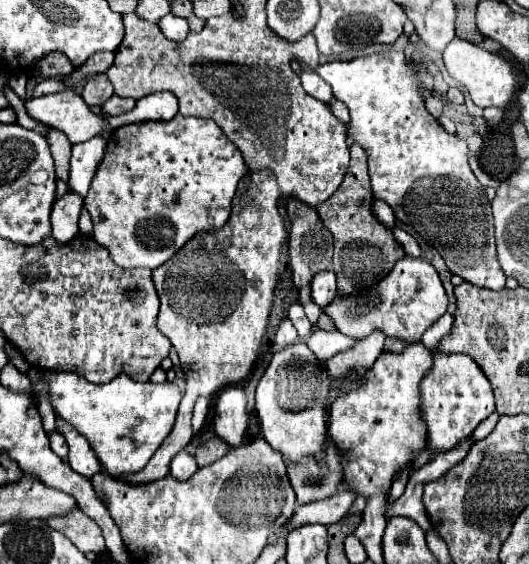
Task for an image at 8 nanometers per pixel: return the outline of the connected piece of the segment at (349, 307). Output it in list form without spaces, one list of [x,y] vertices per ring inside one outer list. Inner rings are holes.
[[[402,257],[394,269],[366,293],[352,297],[338,297],[328,307],[326,313],[334,321],[336,329],[344,335],[364,339],[374,329],[382,329],[388,337],[398,337],[404,341],[420,341],[422,333],[446,313],[446,293],[438,271],[424,259]]]

